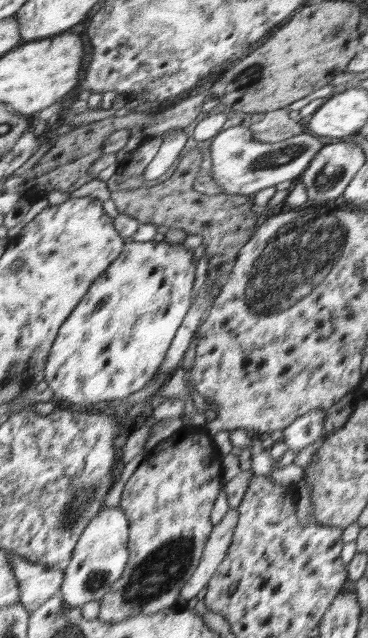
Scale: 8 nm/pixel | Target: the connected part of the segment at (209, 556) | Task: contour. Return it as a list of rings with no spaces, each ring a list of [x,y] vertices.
[[[230,507],[229,512],[221,519],[219,526],[215,526],[212,530],[205,544],[200,562],[188,583],[181,589],[179,598],[189,601],[208,585],[211,576],[225,559],[238,521],[239,509]]]

